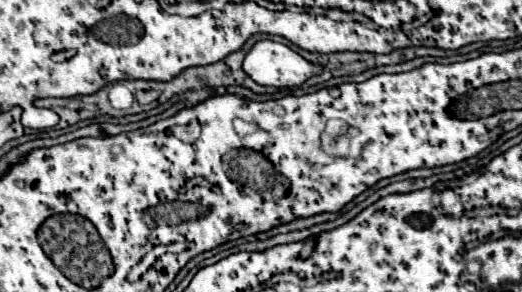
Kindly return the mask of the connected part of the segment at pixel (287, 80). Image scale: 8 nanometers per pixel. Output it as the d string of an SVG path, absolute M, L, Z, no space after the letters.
M259 40L245 56L243 70L261 86L293 88L321 74L323 66L305 60L285 44Z

